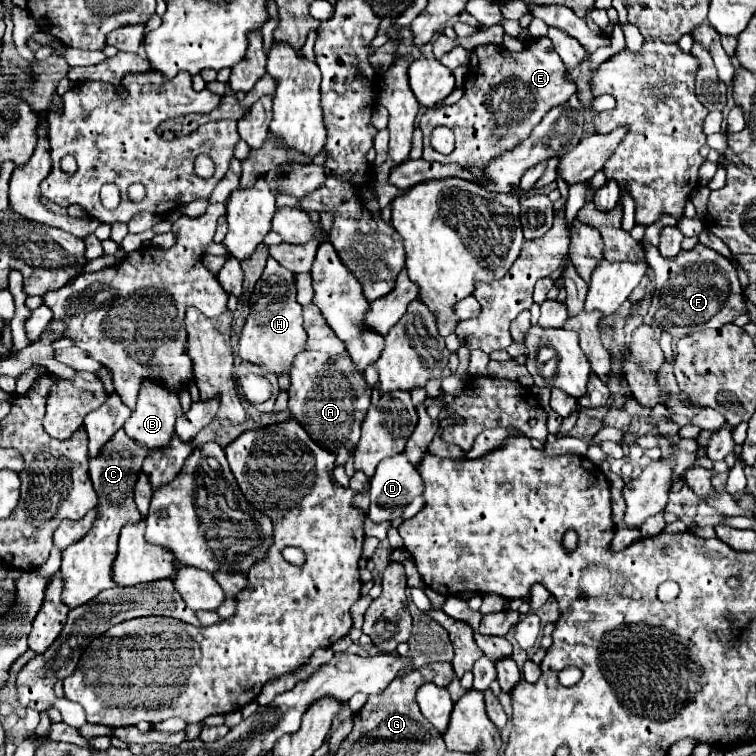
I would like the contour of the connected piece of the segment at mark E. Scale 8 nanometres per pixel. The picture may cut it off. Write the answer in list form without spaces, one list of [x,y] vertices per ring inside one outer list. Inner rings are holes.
[[[537,38],[529,40],[529,48],[525,52],[505,52],[501,46],[479,46],[471,52],[469,60],[469,72],[467,72],[467,84],[463,86],[463,96],[459,102],[445,106],[445,108],[429,108],[425,116],[421,118],[421,130],[425,134],[425,150],[423,158],[429,162],[441,162],[441,164],[461,164],[473,168],[477,174],[481,172],[481,166],[489,162],[489,158],[495,158],[497,154],[511,150],[517,142],[525,140],[531,130],[541,122],[541,118],[555,106],[565,104],[573,94],[575,94],[575,84],[567,82],[565,76],[565,66],[555,52],[553,44],[549,38]],[[437,126],[447,126],[455,134],[455,150],[449,156],[439,154],[431,146],[431,132]]]

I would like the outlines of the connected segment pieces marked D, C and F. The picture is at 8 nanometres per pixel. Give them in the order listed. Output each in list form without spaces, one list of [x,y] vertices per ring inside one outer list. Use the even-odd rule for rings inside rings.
[[[405,454],[385,458],[371,478],[371,508],[367,516],[373,522],[393,520],[403,514],[415,496],[423,494],[423,488],[421,474]]]
[[[119,430],[103,448],[101,456],[89,460],[89,474],[99,496],[99,518],[95,520],[91,532],[81,540],[63,550],[63,564],[61,564],[61,578],[65,582],[65,590],[61,600],[69,608],[77,608],[89,600],[93,600],[101,590],[113,588],[115,582],[111,578],[111,566],[117,554],[117,538],[125,524],[139,522],[141,514],[133,502],[133,488],[137,476],[141,472],[141,464],[145,460],[145,448],[131,442],[125,430]],[[73,570],[73,576],[71,576]]]
[[[645,244],[645,256],[647,264],[653,268],[657,278],[651,308],[643,318],[645,324],[659,326],[671,336],[683,338],[685,334],[691,334],[697,328],[707,328],[707,324],[723,326],[733,322],[739,314],[745,314],[743,298],[737,296],[741,284],[735,266],[709,246],[697,244],[693,250],[681,252],[677,254],[677,258],[669,260],[661,258],[655,246]],[[737,300],[741,300],[741,304]]]

